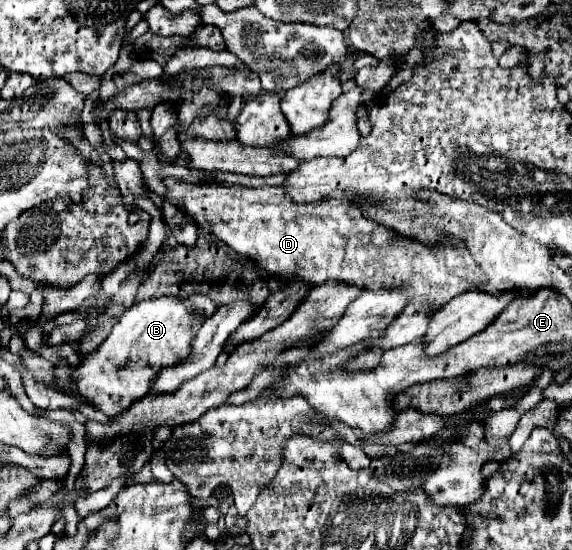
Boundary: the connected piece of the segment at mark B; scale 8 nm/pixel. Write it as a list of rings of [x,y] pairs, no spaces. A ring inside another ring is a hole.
[[[160,296],[138,302],[118,318],[110,336],[98,346],[96,352],[86,356],[86,362],[76,372],[70,372],[66,366],[56,370],[60,388],[64,390],[72,386],[104,414],[118,416],[130,404],[148,394],[152,376],[156,376],[164,364],[188,358],[188,352],[192,352],[192,340],[204,320],[204,310],[196,306],[186,308],[180,296]]]

